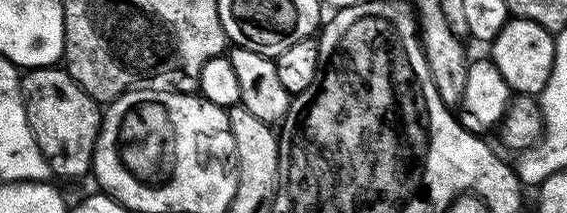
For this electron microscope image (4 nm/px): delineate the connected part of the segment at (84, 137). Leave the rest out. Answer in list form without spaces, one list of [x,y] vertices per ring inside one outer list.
[[[32,67],[20,78],[20,93],[24,96],[24,110],[30,131],[44,158],[50,163],[53,174],[60,177],[80,177],[92,168],[92,152],[100,134],[101,106],[80,86],[63,67]]]

